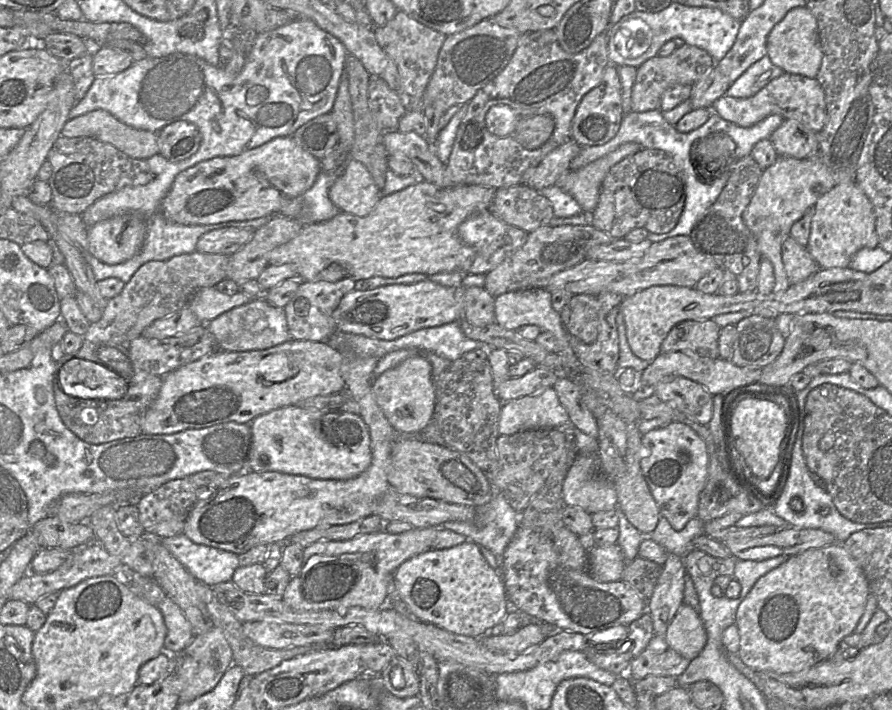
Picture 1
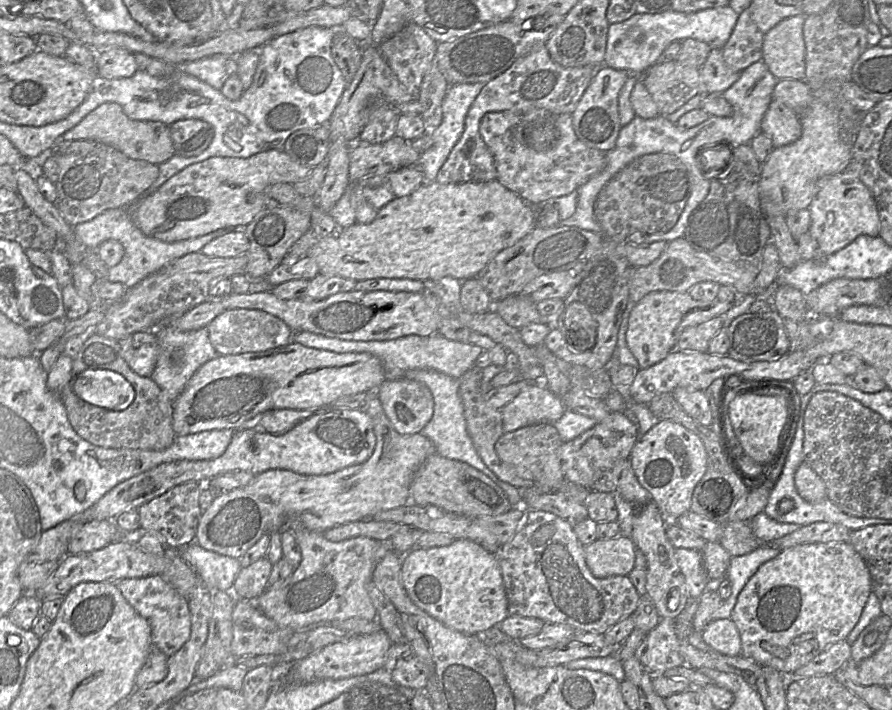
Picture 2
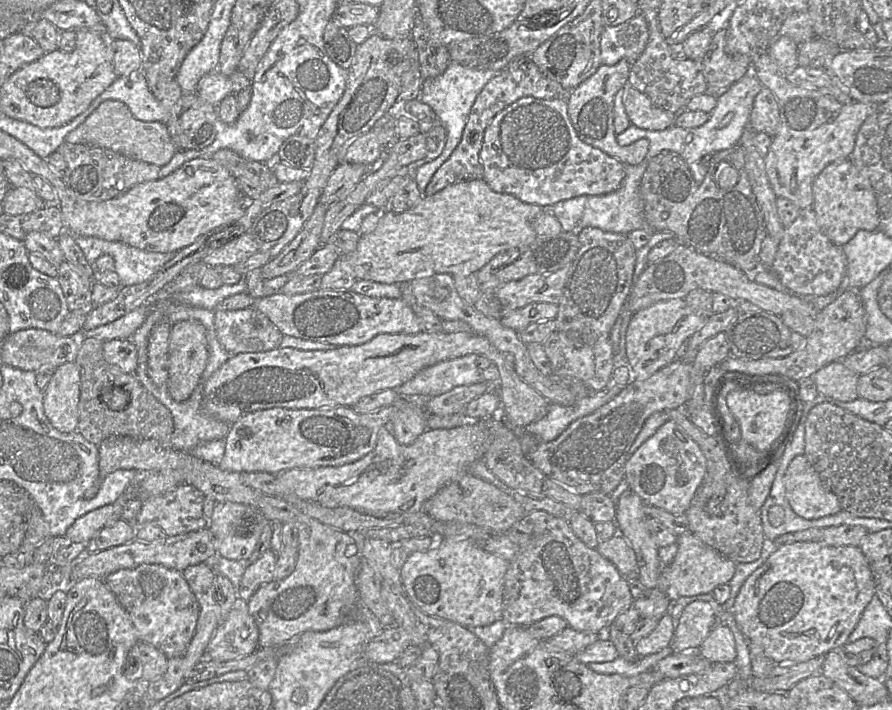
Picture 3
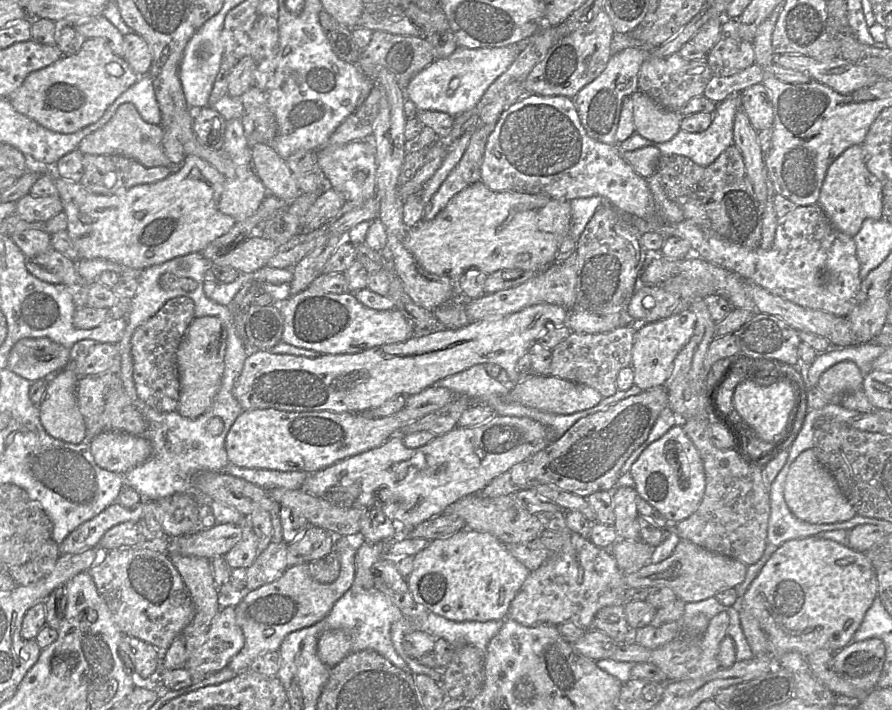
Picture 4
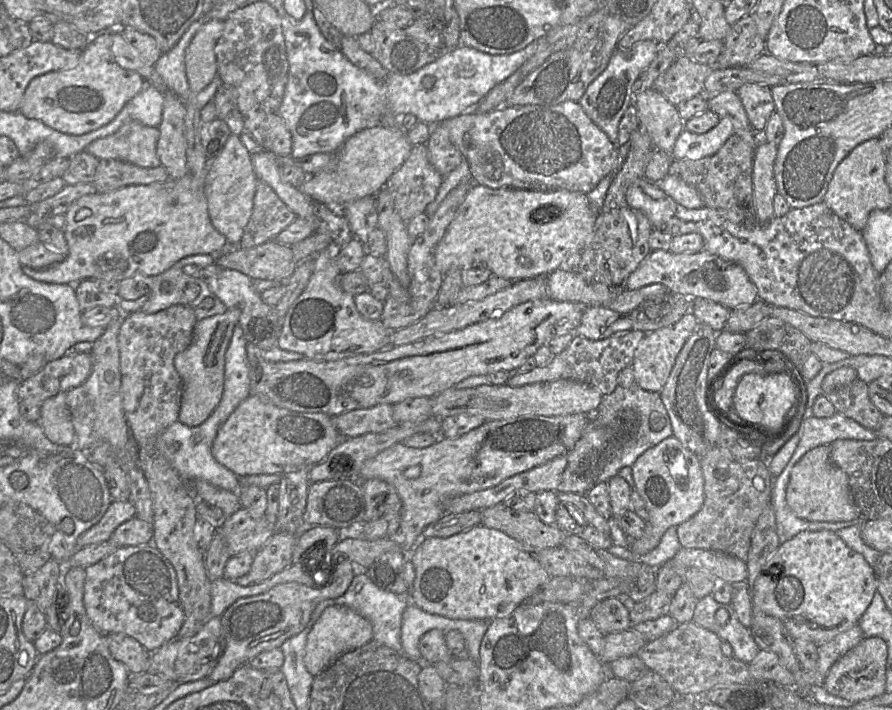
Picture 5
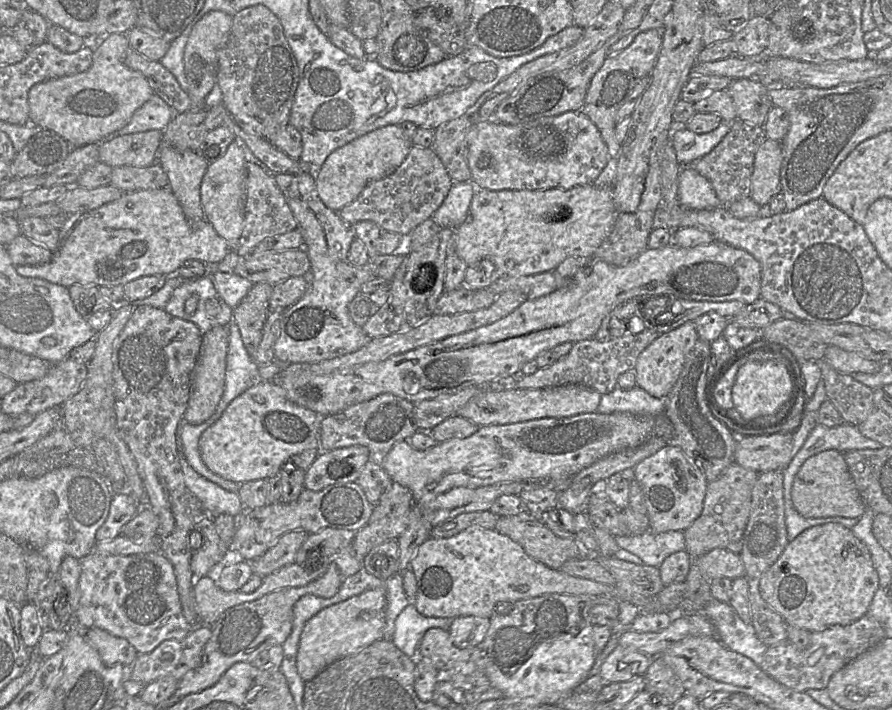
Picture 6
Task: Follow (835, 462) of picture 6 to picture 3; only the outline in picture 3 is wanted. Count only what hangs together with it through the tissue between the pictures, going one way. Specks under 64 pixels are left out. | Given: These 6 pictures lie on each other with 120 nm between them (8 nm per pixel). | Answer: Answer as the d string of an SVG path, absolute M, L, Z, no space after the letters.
M805 454L792 459L784 485L792 510L802 518L818 519L842 510L837 496L825 486Z

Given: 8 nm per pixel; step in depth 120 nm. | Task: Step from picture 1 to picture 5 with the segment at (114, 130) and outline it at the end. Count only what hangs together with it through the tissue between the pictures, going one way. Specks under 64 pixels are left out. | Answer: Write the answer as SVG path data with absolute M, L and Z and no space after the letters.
M131 120L115 133L94 140L86 150L98 159L116 159L144 168L156 168L161 165L157 155L159 137L158 127Z

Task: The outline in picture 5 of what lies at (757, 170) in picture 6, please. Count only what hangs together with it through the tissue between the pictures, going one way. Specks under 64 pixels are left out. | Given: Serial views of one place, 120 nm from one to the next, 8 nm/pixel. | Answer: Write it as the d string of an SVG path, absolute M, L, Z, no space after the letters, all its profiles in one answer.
M763 140L757 144L753 160L753 198L759 224L767 224L774 217L774 197L777 184L774 163L778 145Z

